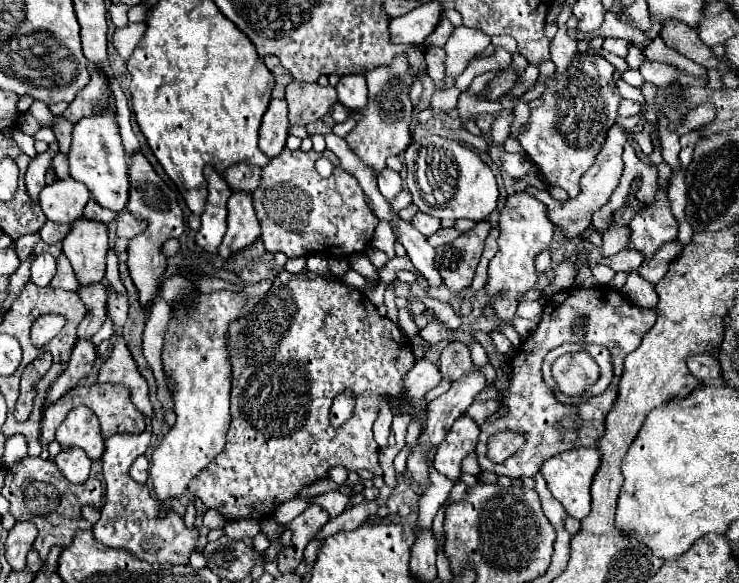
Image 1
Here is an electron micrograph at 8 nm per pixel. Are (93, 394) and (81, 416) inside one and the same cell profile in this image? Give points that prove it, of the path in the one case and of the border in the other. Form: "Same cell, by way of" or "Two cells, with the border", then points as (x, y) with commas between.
Two cells, with the border (56, 440), (56, 428), (65, 420), (69, 411), (84, 405), (97, 415), (100, 421), (101, 433), (105, 440)

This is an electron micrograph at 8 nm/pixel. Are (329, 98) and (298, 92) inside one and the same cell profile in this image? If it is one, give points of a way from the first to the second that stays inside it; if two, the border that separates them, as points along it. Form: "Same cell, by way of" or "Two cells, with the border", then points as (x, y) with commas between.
Same cell, by way of (311, 102)

